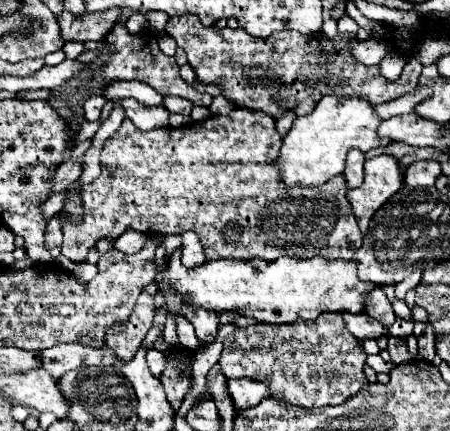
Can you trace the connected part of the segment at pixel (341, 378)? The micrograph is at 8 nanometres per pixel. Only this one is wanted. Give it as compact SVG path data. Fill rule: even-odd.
M322 314L320 318L312 320L312 322L296 322L296 324L282 324L282 326L272 326L272 324L254 324L254 326L248 326L248 328L238 328L234 334L226 336L224 338L224 350L222 350L222 356L220 356L220 366L222 366L222 374L232 380L232 378L252 378L252 380L262 380L262 382L268 382L270 390L272 390L272 396L278 400L278 402L286 402L286 404L294 404L294 406L302 406L302 408L316 408L316 406L328 406L328 404L340 404L340 402L346 402L348 398L356 396L360 392L360 388L364 384L368 384L366 376L364 376L364 366L366 362L366 352L362 350L362 344L360 340L352 338L352 334L348 334L348 328L344 326L344 320L342 320L342 314Z

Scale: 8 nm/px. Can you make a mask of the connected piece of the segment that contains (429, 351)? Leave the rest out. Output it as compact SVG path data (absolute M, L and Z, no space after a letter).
M428 324L426 332L418 338L418 358L424 360L424 362L430 362L434 358L434 332L432 332L432 326Z

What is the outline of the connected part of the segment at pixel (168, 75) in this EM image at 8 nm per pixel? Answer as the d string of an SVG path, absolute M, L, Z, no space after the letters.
M116 24L112 28L112 32L106 36L106 42L110 42L116 52L110 54L110 62L108 66L104 66L104 70L98 72L96 84L90 86L90 94L102 94L102 86L110 80L138 80L144 82L148 86L152 86L158 94L168 96L182 96L186 100L190 100L194 106L210 106L212 96L210 94L200 94L198 90L194 90L190 84L186 84L180 74L178 74L178 64L172 56L166 56L160 52L158 48L158 40L152 34L144 34L144 36L132 36L124 24Z

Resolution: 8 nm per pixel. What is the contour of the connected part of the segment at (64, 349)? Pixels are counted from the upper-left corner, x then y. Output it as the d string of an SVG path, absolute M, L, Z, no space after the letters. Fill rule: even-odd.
M58 344L54 348L42 350L44 370L54 378L62 378L68 370L80 366L112 366L118 356L110 346L84 346L84 344Z

